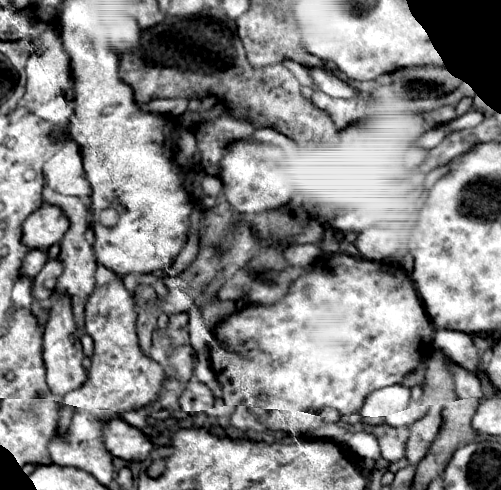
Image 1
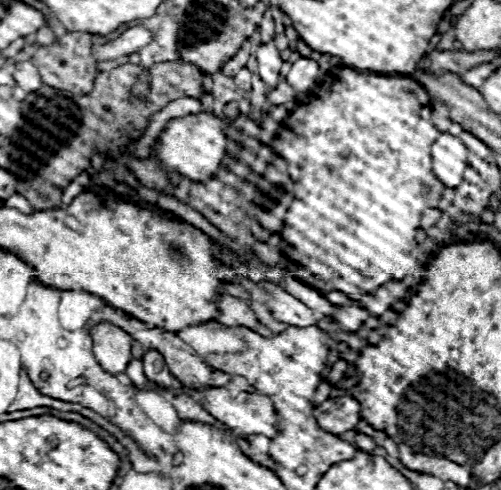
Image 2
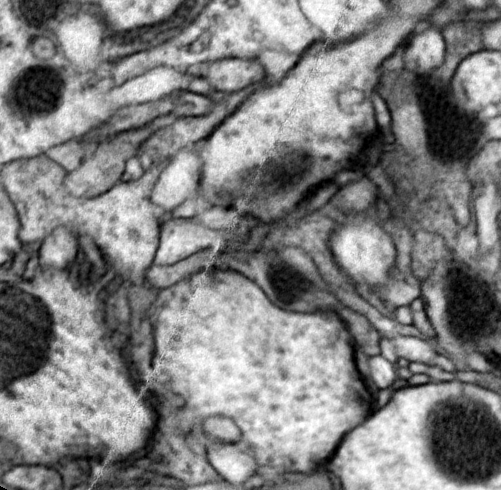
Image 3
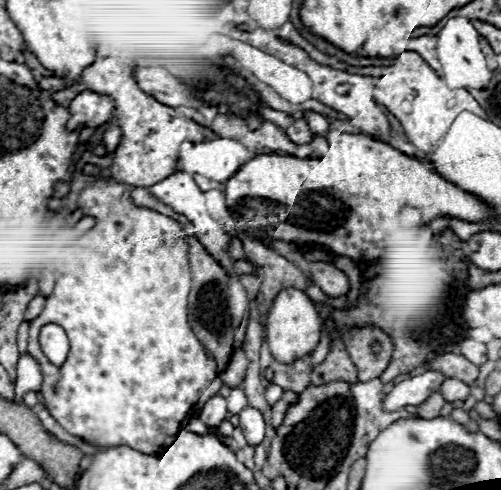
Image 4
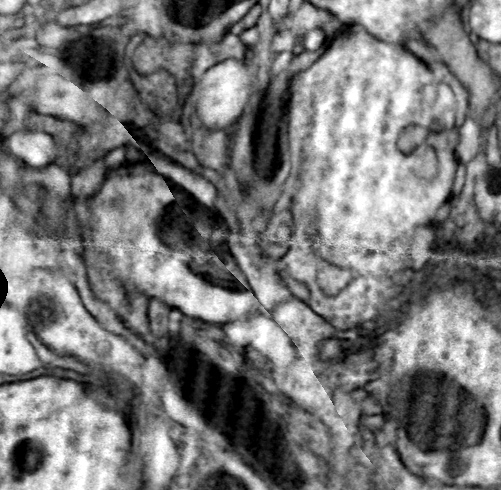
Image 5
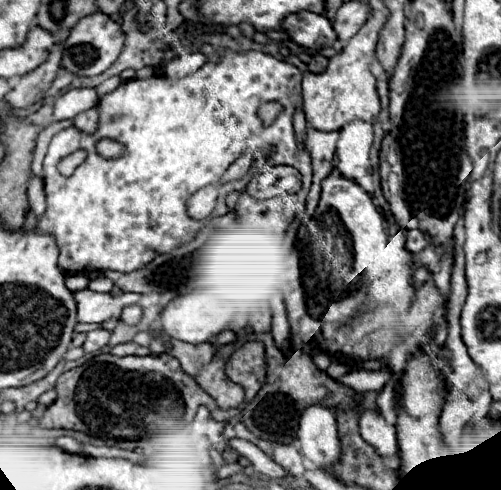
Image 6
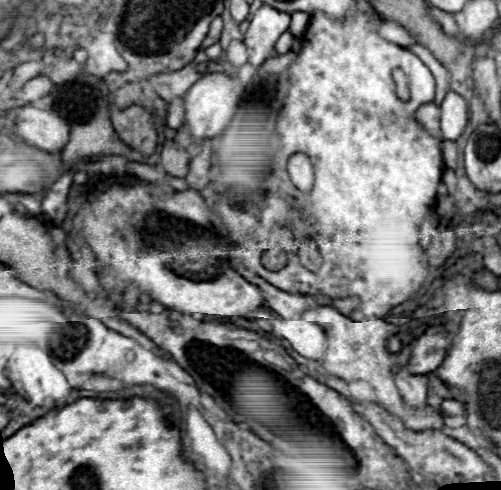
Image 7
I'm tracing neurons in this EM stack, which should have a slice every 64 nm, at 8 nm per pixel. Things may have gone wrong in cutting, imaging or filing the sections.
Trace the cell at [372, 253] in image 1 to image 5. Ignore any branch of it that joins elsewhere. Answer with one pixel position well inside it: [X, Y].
[314, 40]

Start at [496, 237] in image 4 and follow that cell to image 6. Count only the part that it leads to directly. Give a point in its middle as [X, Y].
[383, 438]

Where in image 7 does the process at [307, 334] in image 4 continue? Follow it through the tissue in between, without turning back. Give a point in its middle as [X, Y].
[214, 100]

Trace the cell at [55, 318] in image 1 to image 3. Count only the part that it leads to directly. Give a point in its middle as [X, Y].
[97, 174]

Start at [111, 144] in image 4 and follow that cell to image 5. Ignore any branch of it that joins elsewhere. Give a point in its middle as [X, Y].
[330, 350]

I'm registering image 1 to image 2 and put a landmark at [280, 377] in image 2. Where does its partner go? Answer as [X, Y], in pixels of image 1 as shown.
[113, 380]

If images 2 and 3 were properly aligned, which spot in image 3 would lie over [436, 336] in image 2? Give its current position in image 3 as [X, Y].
[83, 367]

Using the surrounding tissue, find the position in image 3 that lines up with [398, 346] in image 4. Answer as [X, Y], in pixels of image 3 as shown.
[444, 186]

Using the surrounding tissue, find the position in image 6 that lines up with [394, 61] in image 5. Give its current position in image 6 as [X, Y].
[64, 212]

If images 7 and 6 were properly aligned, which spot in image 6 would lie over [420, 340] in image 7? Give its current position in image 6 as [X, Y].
[299, 40]

